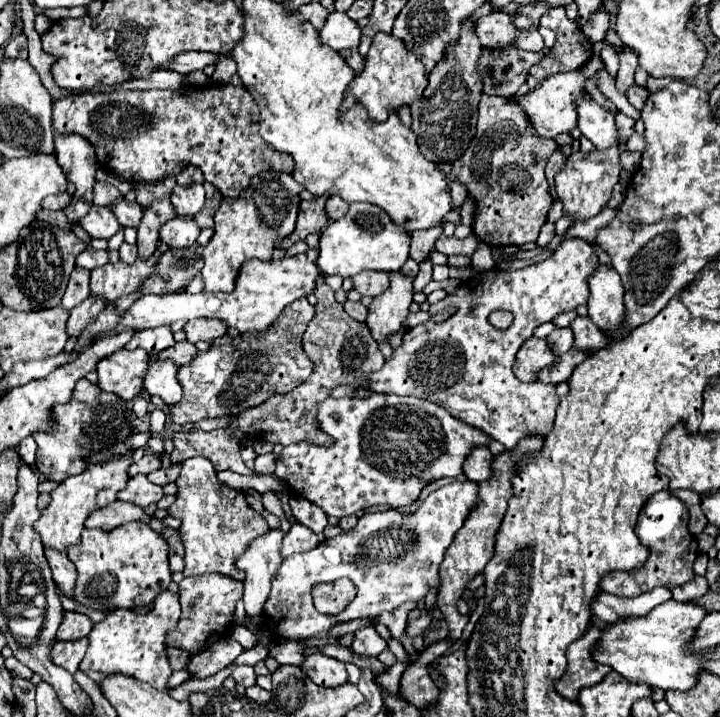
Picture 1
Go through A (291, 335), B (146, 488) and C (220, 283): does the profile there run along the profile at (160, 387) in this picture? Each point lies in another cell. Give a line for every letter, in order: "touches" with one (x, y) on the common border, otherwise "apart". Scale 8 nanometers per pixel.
A: touches (181, 388)
B: apart
C: apart

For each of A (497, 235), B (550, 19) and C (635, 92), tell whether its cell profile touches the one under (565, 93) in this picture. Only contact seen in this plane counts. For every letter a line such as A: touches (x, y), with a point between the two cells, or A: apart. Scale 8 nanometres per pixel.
A: touches (530, 121)
B: touches (554, 74)
C: apart

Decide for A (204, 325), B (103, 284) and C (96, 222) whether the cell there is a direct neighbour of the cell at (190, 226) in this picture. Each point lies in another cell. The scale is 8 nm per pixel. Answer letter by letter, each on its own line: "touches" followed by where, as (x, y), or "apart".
A: apart
B: touches (165, 243)
C: apart

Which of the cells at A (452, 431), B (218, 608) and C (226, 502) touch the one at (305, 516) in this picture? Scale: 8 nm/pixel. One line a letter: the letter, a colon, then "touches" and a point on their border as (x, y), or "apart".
A: touches (311, 502)
B: apart
C: apart

